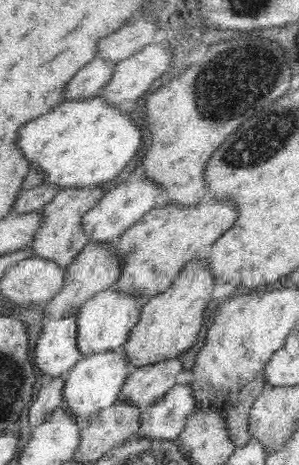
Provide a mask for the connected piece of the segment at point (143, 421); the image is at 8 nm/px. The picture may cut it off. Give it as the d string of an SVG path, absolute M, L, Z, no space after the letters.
M176 384L161 400L140 411L136 434L147 440L175 441L194 408L192 388L187 384Z

